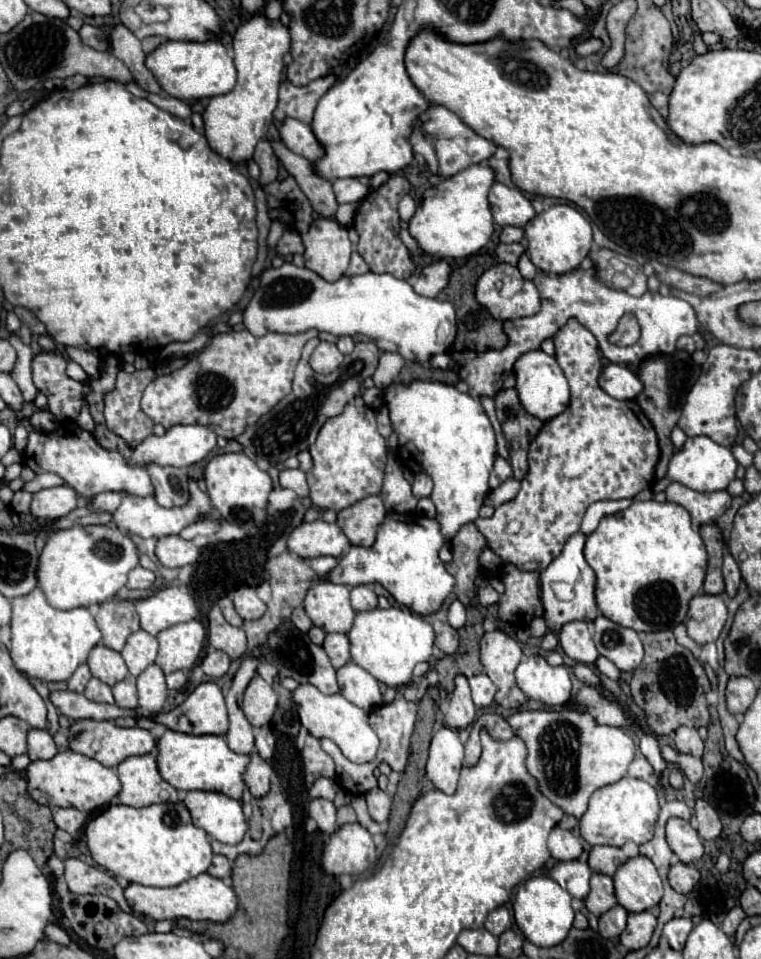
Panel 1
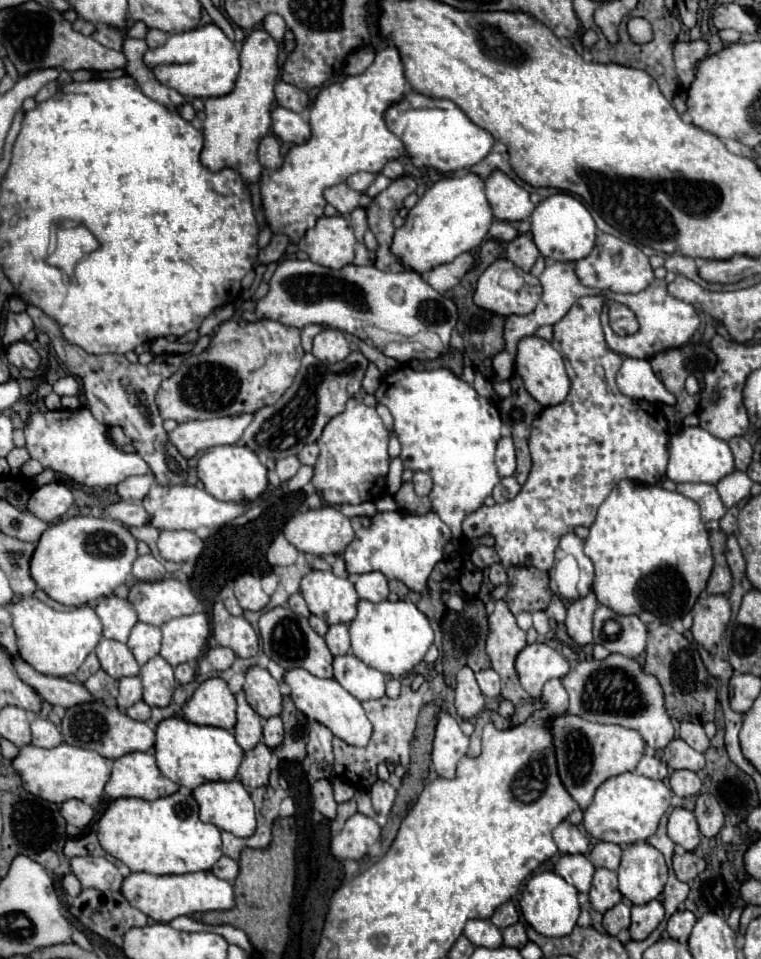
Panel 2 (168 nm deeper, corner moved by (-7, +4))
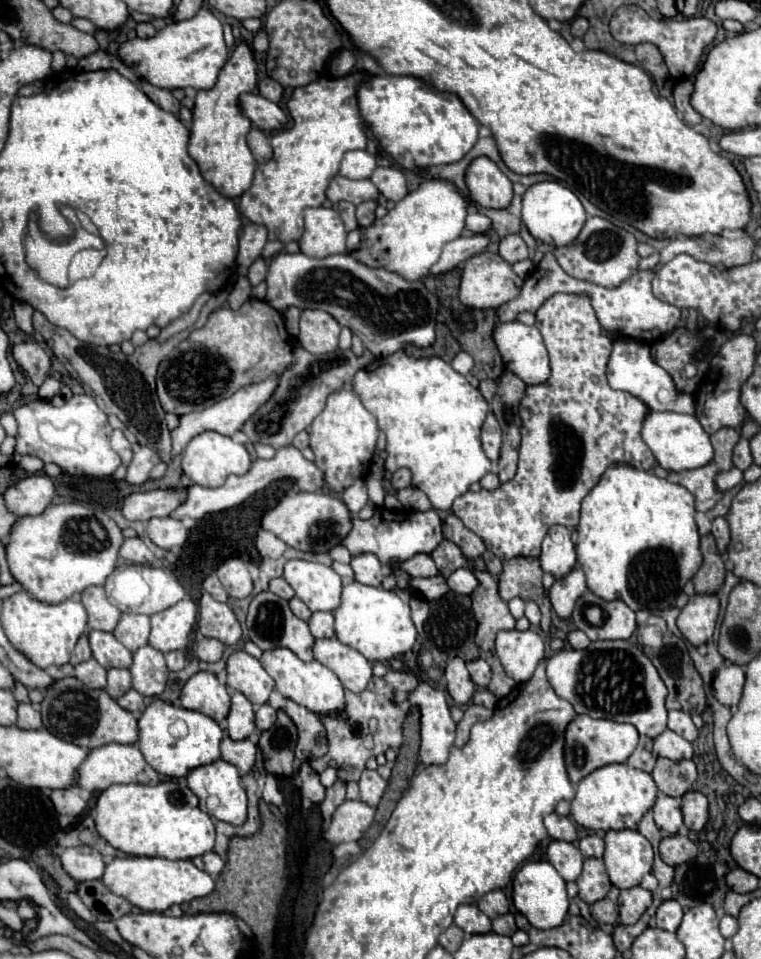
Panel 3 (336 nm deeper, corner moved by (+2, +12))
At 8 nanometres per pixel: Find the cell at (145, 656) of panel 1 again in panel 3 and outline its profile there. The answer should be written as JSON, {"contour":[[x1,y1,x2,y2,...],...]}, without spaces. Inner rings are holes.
{"contour":[[122,614,118,626,112,632,118,642,122,642,130,652,148,644,150,618,144,614]]}

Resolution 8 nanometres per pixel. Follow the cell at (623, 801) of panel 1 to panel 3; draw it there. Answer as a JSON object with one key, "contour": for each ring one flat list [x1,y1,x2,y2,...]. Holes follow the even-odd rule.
{"contour":[[608,764,582,778,582,782,576,786,570,814,580,826,590,830,636,830,642,816,654,806,656,796,658,786,648,772,630,768,626,764]]}

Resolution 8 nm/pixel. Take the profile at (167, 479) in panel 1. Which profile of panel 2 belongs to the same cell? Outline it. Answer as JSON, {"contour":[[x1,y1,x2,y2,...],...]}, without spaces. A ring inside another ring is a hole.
{"contour":[[27,306,27,314,35,322,35,328,41,328,55,344,57,356,71,370,73,376,81,378,83,392,87,398,87,406,93,416,107,426,121,426,127,436,131,436,137,454,149,464,159,484,185,484,187,478,187,460,177,452,177,448,169,442,169,436,163,428,163,418,159,416,155,394,163,378,171,376,179,366,179,356,157,354,149,364,131,364,123,354,87,354,83,348,67,342,59,330,59,326,39,308]]}

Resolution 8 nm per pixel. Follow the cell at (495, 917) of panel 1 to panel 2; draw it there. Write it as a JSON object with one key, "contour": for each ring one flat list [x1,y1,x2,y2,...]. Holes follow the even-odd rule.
{"contour":[[505,902,501,904,493,916,491,916,491,922,497,926,497,928,507,928,511,924,515,924,519,920,519,914,517,914,517,908,513,906,513,902]]}

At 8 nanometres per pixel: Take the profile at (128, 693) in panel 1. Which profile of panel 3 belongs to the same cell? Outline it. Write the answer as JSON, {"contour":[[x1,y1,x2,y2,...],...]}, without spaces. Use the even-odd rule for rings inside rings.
{"contour":[[110,668,108,670,108,686,106,686,106,692,112,698,124,696,130,688,132,688,132,678,130,678,130,672,128,670,124,670,124,668]]}

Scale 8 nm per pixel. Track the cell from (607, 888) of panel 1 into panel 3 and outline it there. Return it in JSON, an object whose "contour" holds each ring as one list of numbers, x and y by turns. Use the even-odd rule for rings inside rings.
{"contour":[[586,858,584,860,584,870,580,874,580,878,576,880,580,892,578,896,586,902,586,904,594,904,598,900,602,900,608,890,612,888,604,862,598,858]]}

